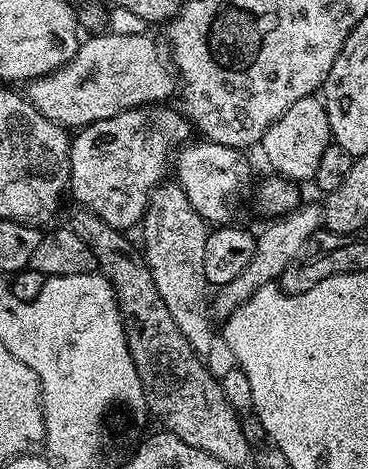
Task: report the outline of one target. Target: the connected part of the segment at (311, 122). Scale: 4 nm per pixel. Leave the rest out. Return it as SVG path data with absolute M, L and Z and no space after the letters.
M311 96L304 100L296 100L284 116L280 116L264 132L260 150L266 153L275 175L289 179L297 184L309 183L313 179L316 168L320 168L320 156L324 156L324 148L332 145L328 112L324 108L321 97Z

